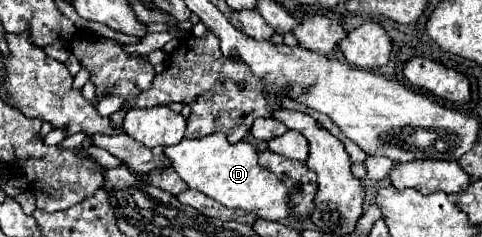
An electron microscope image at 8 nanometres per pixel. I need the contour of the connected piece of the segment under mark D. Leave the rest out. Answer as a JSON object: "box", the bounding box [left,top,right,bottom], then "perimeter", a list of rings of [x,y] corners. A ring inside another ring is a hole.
{"box":[164,134,290,220],"perimeter":[[[222,134],[182,138],[176,146],[164,148],[164,156],[190,188],[200,190],[226,208],[242,208],[262,220],[282,220],[290,214],[286,186],[274,176],[274,172],[258,164],[258,150],[250,142],[240,140],[238,144],[230,144]]]}

